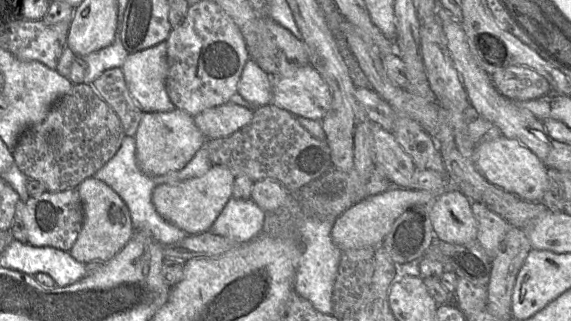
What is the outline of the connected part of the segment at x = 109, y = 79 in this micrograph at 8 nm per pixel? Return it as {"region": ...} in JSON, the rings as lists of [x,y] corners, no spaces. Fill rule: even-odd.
{"region":[[[115,67],[112,69],[108,69],[104,71],[92,84],[91,84],[97,93],[106,101],[106,103],[115,111],[115,113],[118,115],[126,136],[135,137],[139,124],[141,122],[141,119],[144,115],[144,113],[152,113],[152,112],[144,112],[134,101],[133,97],[130,94],[130,91],[127,87],[125,77],[122,71],[122,68]]]}

